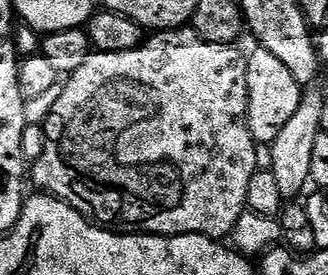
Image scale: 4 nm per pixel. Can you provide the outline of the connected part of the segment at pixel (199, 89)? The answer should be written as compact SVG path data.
M186 26L180 30L170 31L162 40L146 39L140 48L131 50L130 52L120 52L119 54L107 54L106 52L94 51L88 58L87 62L75 70L73 76L68 77L64 81L59 98L55 102L55 106L50 110L49 117L45 119L43 125L45 130L45 149L38 160L32 161L31 164L31 184L34 189L40 190L42 193L55 196L58 200L67 202L79 214L83 214L90 222L110 230L116 230L121 234L144 234L146 236L183 236L189 234L199 234L200 236L211 236L214 238L229 238L233 235L233 227L235 222L239 222L239 218L247 210L245 203L247 202L247 188L251 186L251 178L259 171L259 164L257 164L257 151L259 145L253 139L251 130L249 129L249 91L247 90L247 66L249 65L246 53L240 52L240 47L230 46L228 44L212 44L206 40L200 40L197 33L193 31L192 27Z

